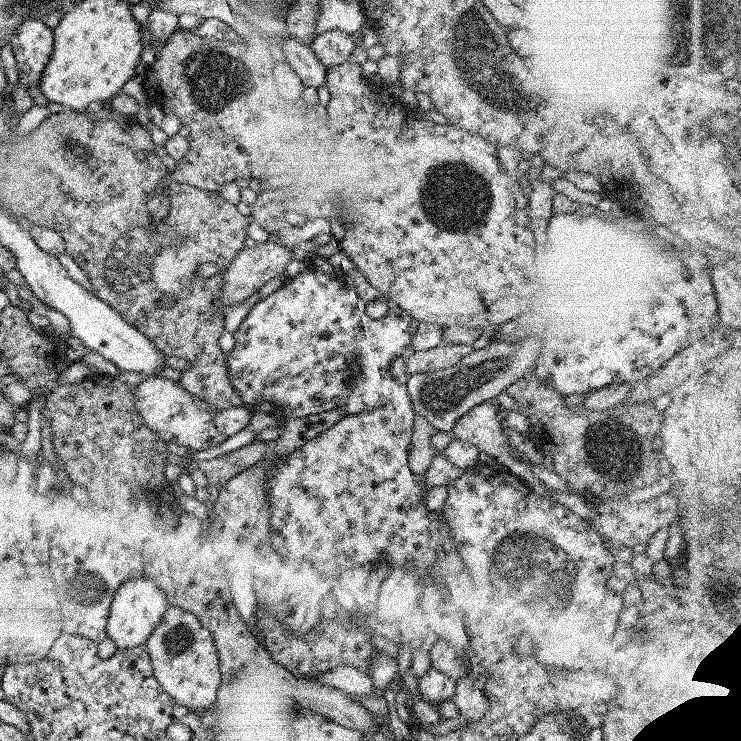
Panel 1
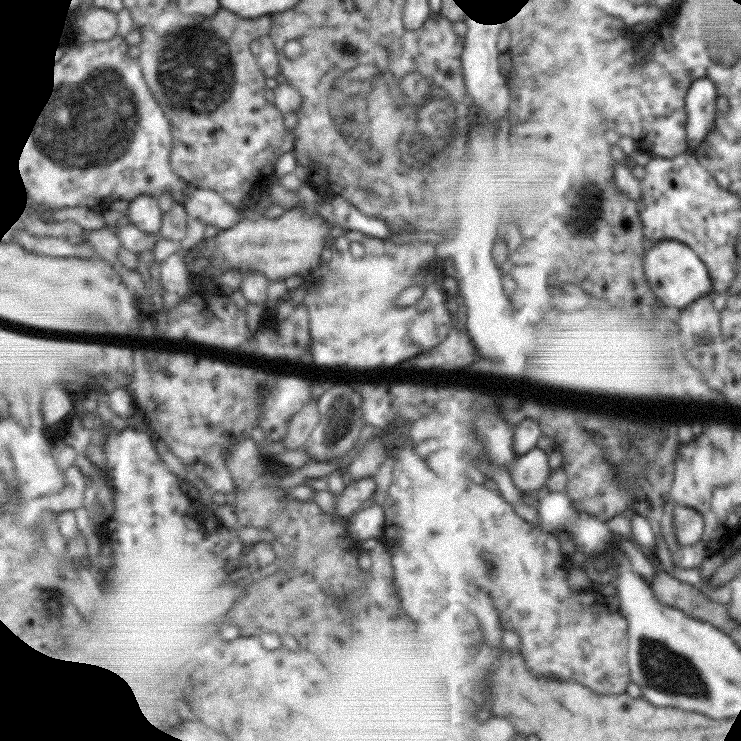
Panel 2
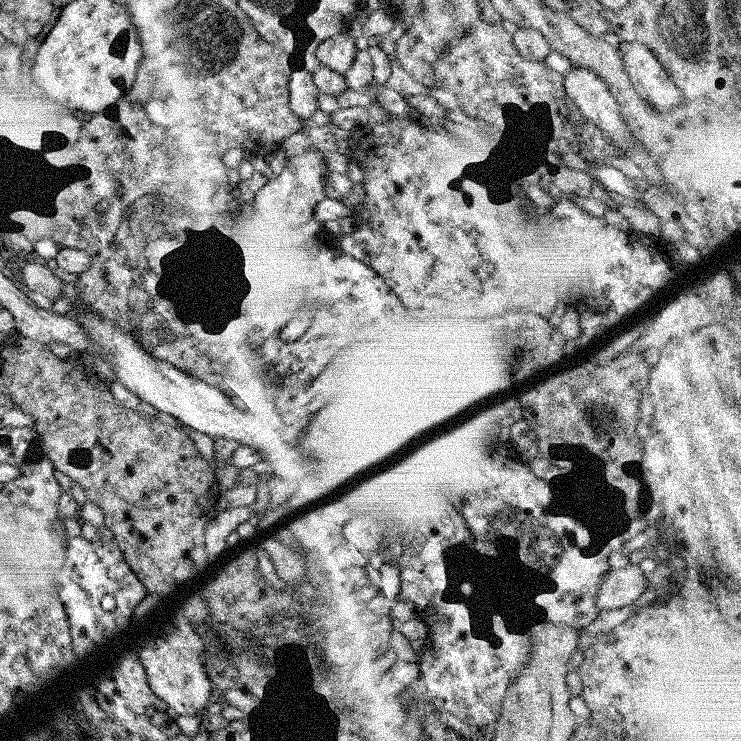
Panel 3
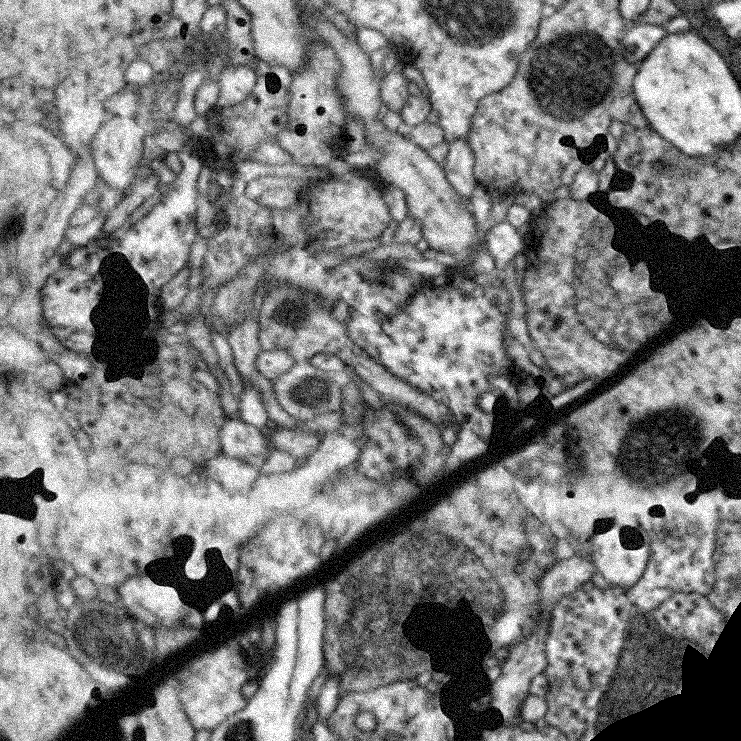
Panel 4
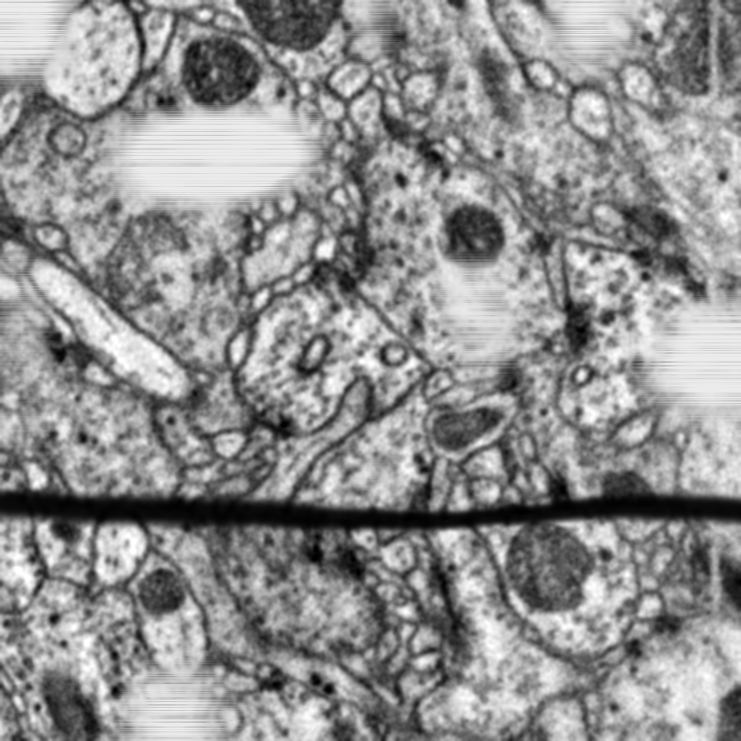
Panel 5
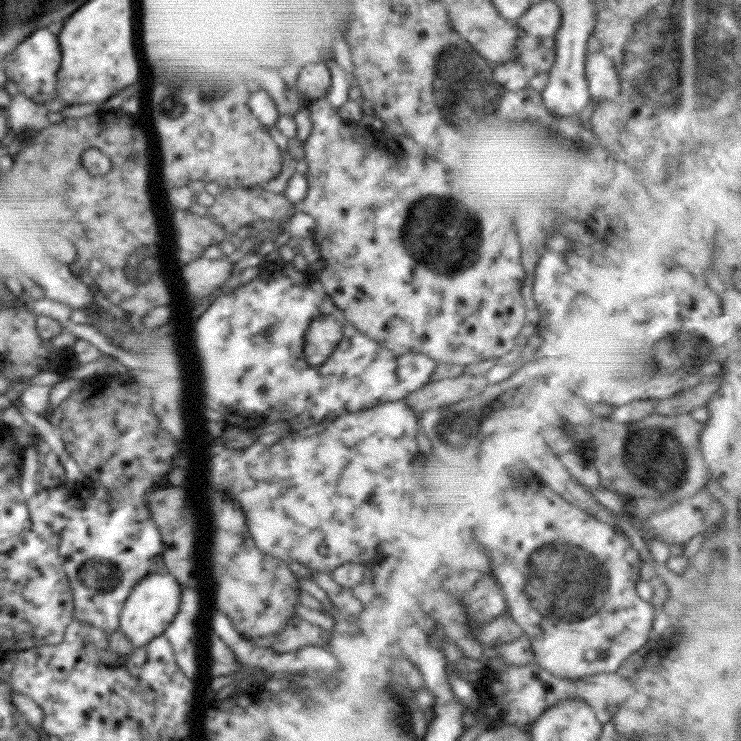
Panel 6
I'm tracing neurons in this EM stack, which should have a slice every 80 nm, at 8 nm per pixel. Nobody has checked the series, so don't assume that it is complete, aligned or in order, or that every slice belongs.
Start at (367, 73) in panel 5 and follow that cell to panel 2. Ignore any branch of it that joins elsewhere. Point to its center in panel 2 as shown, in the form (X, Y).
(145, 213)

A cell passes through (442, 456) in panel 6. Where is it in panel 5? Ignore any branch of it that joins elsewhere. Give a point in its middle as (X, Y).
(454, 432)

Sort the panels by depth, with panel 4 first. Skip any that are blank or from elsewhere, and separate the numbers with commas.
4, 2, 3, 5, 1, 6

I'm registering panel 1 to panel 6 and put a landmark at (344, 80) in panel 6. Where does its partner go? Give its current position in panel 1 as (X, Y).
(363, 44)

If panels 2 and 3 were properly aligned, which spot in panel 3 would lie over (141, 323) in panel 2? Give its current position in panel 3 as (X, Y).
(435, 107)

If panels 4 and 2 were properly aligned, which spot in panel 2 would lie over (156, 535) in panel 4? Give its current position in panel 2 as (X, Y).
(403, 599)

